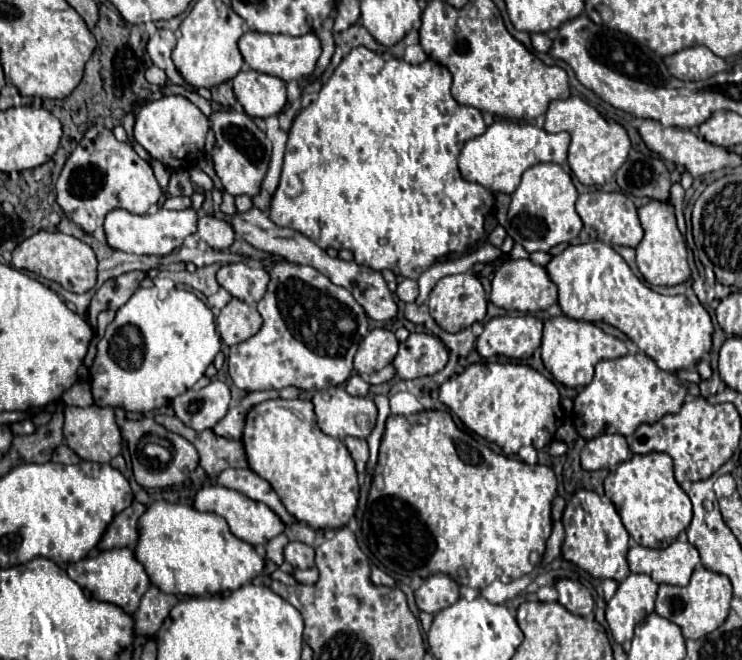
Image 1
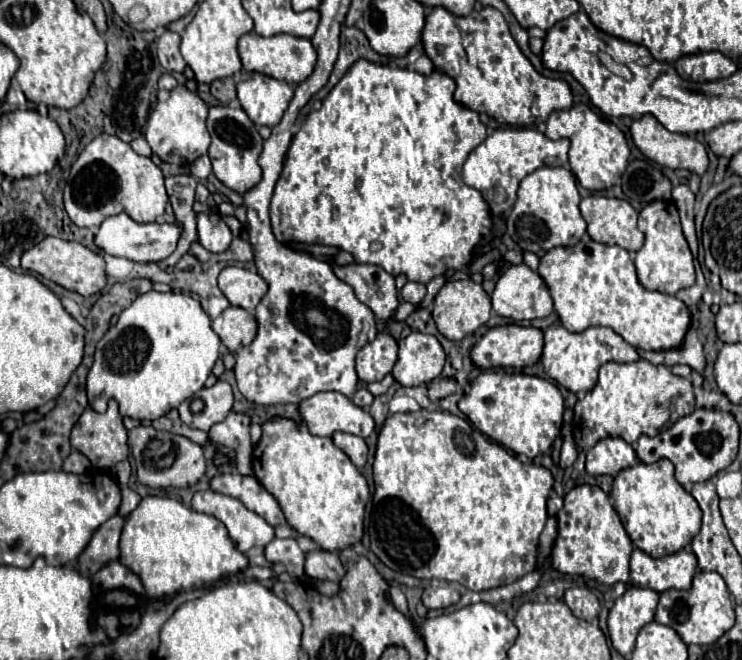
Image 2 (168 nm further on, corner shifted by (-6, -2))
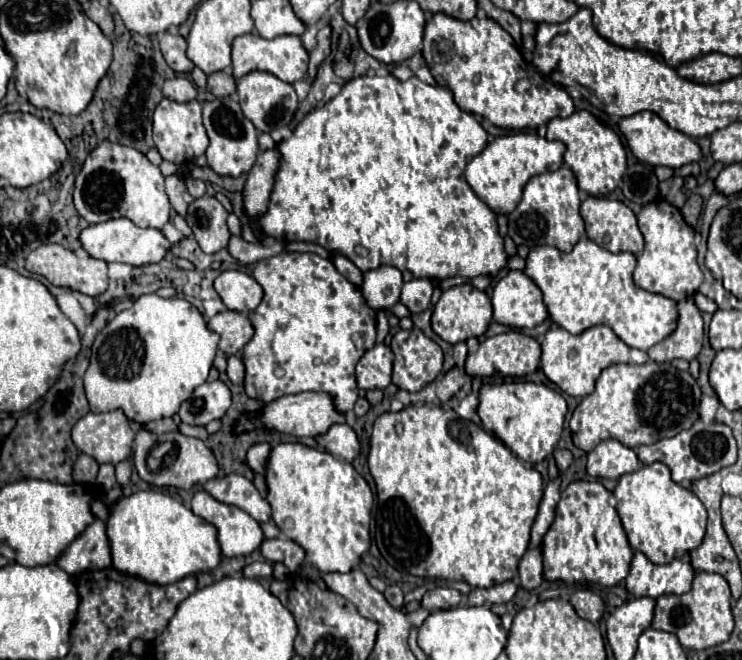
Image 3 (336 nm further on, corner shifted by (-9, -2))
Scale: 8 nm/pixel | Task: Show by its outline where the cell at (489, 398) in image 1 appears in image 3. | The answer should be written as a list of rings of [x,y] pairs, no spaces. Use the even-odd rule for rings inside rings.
[[[510,382],[510,384],[498,384],[498,386],[484,384],[480,388],[478,416],[482,418],[484,428],[492,430],[520,460],[536,464],[536,462],[542,462],[546,456],[550,456],[560,440],[564,418],[566,418],[566,400],[556,390],[544,384],[534,384],[534,382]]]

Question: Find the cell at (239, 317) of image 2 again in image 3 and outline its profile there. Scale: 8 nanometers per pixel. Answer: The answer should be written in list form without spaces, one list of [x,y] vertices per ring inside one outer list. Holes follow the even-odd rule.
[[[224,310],[224,312],[218,312],[216,316],[212,316],[208,320],[208,328],[212,332],[220,334],[218,350],[228,356],[236,354],[244,344],[248,344],[254,334],[254,328],[252,328],[250,320],[246,318],[246,314],[232,312],[232,310]]]

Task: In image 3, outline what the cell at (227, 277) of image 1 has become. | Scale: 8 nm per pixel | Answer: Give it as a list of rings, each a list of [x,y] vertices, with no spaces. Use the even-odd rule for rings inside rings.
[[[240,270],[222,272],[214,280],[214,288],[222,302],[226,304],[226,308],[236,310],[240,314],[248,314],[250,310],[254,310],[264,294],[260,284]]]

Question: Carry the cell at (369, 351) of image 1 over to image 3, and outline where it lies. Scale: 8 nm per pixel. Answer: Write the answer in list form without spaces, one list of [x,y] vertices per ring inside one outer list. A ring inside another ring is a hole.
[[[386,344],[366,350],[356,366],[356,384],[362,390],[384,390],[390,384],[394,354]]]

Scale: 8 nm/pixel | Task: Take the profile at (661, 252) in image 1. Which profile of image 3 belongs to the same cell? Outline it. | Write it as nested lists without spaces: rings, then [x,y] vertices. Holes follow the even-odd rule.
[[[654,200],[646,204],[638,214],[638,226],[644,236],[644,250],[638,256],[638,264],[634,270],[634,284],[642,290],[656,292],[668,296],[672,300],[680,300],[698,292],[704,282],[702,270],[696,262],[696,246],[694,246],[694,228],[688,226],[680,214],[680,210],[666,200]]]

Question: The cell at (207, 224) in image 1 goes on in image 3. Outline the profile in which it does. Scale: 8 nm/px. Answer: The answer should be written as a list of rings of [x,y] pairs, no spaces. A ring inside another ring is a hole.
[[[202,196],[188,204],[186,222],[206,254],[214,254],[228,246],[230,232],[226,226],[226,218],[226,208],[214,196]]]

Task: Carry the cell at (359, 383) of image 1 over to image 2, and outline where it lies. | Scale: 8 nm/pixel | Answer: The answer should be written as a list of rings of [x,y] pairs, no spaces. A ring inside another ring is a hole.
[[[359,388],[353,396],[351,396],[351,400],[357,404],[357,406],[361,406],[361,408],[369,408],[371,406],[371,402],[373,402],[373,394],[367,390],[367,388]]]

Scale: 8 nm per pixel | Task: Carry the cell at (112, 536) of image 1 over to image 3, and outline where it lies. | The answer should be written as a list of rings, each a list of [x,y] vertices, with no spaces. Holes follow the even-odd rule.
[[[94,520],[70,546],[60,554],[56,564],[76,576],[86,570],[102,570],[112,566],[110,544],[106,538],[106,524],[102,520]]]

